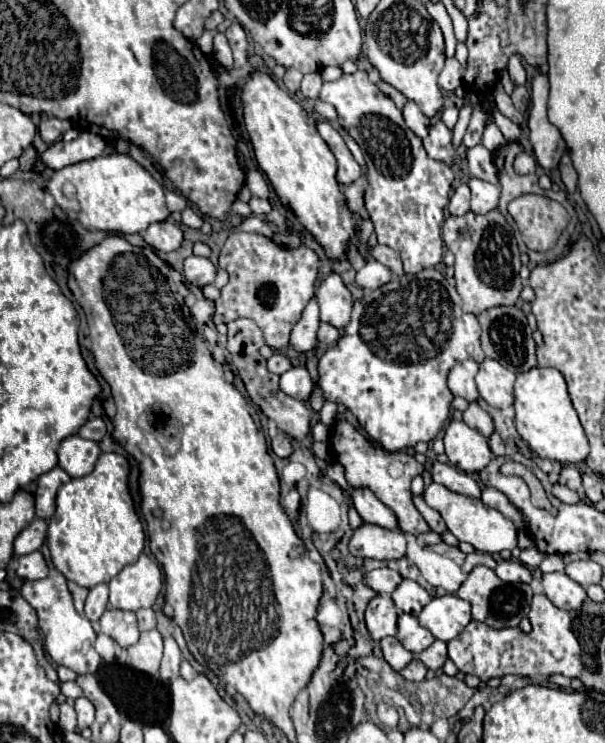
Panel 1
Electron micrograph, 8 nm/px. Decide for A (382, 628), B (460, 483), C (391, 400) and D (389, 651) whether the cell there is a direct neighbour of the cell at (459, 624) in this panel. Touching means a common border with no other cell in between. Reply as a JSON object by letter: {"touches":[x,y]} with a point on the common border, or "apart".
{"A":"apart","B":"apart","C":"apart","D":"apart"}

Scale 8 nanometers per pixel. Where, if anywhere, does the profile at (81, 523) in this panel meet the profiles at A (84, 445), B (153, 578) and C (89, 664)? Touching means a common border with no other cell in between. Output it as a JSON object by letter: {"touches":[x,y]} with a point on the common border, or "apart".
{"A":{"touches":[91,470]},"B":{"touches":[124,566]},"C":{"touches":[62,574]}}

